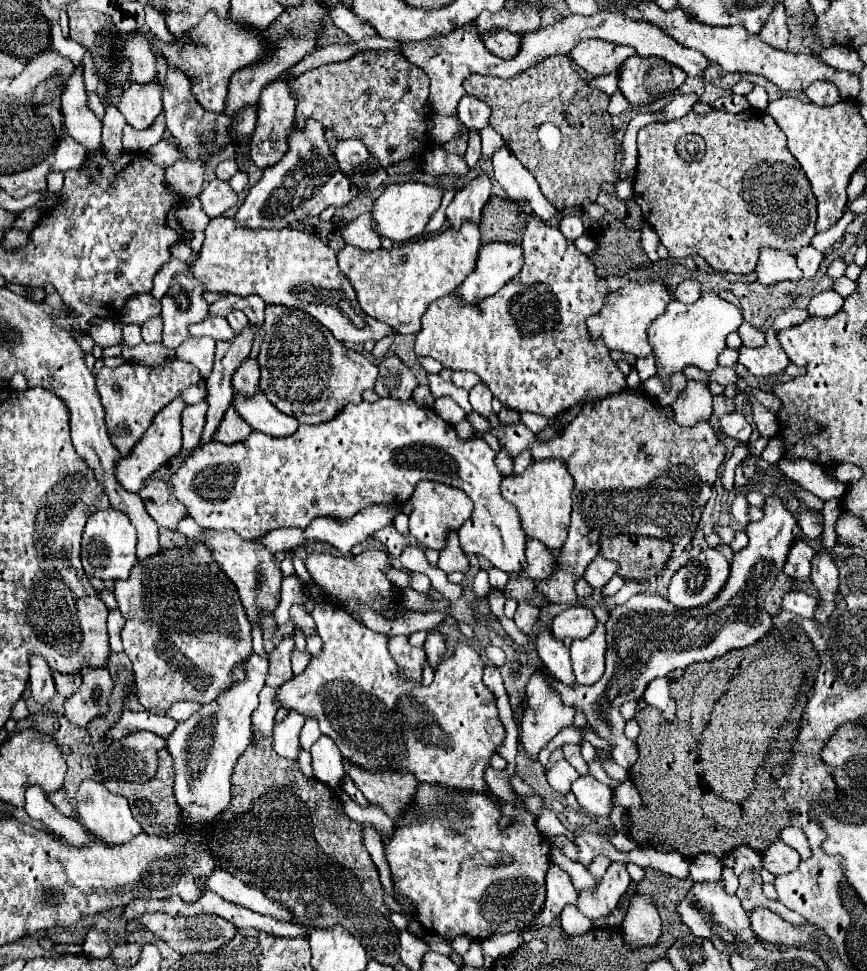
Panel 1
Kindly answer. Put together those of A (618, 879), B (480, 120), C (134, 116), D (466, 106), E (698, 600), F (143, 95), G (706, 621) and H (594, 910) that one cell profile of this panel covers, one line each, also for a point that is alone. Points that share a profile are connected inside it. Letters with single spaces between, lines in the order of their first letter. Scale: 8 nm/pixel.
A H
B D
C F
E
G

